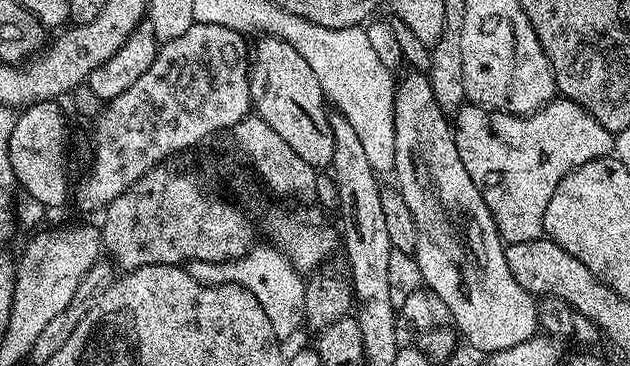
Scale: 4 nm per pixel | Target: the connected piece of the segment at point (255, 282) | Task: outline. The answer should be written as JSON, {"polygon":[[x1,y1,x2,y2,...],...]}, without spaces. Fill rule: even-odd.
{"polygon":[[259,243,232,261,188,261,185,268,202,285,240,285,248,289,261,303,265,315,269,315,269,323,273,323,273,331,279,338,287,339,304,328,307,282,278,248]]}

